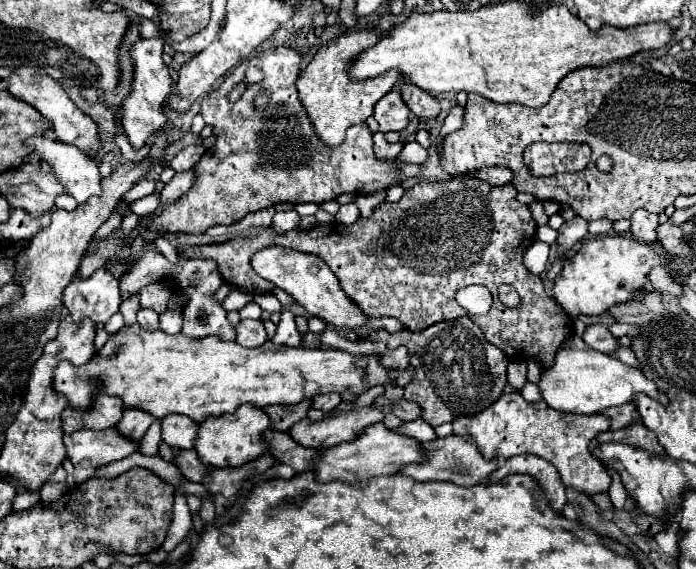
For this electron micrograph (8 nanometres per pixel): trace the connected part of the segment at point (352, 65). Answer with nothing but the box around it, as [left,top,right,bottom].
[348,1,672,107]

